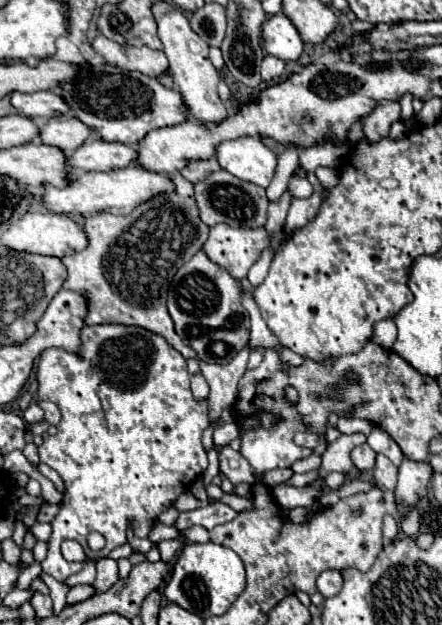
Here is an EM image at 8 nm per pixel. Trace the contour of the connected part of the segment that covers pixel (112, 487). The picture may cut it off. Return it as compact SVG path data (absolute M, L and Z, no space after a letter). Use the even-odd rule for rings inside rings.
M104 324L104 326L86 326L86 328L84 328L84 330L82 330L82 340L86 340L86 342L84 342L84 348L82 348L82 352L80 352L80 354L70 354L70 352L66 352L66 350L62 350L62 348L48 348L48 350L46 350L46 352L42 352L42 354L40 354L40 358L38 358L38 370L36 370L36 376L38 376L38 384L40 384L40 386L38 386L38 398L40 398L40 400L50 400L50 402L54 402L54 404L56 404L56 406L58 406L58 408L60 408L60 412L62 412L62 420L60 420L60 424L58 424L58 434L56 434L56 436L52 436L52 438L46 438L46 440L44 440L44 442L42 442L42 446L40 446L40 448L38 448L38 450L40 450L40 462L44 462L44 464L48 464L48 466L50 466L50 468L54 468L54 470L56 470L56 472L58 472L58 474L60 474L60 476L62 476L62 478L64 478L64 482L66 482L66 492L64 492L64 500L62 500L62 508L60 508L60 512L58 512L58 514L56 514L56 518L54 518L54 520L52 520L52 538L50 538L50 540L48 540L48 556L46 556L46 560L44 560L44 562L42 562L42 570L44 570L44 572L46 572L46 574L50 574L50 576L54 576L54 578L56 578L56 580L58 580L58 582L64 582L64 580L66 580L66 578L68 578L68 576L70 576L70 574L76 574L76 572L80 572L80 570L82 570L82 568L84 568L84 562L64 562L64 558L62 558L62 554L60 554L60 544L62 544L62 540L68 540L68 538L72 538L72 540L76 540L76 542L80 542L80 544L82 544L82 548L84 548L84 552L86 552L86 558L100 558L100 556L106 556L106 554L108 554L108 552L110 552L110 550L112 550L112 548L116 548L116 546L120 546L120 544L124 544L124 542L126 542L126 528L132 528L132 530L134 530L134 534L136 534L136 536L138 536L138 538L146 538L146 534L148 534L148 532L150 532L150 528L152 528L152 520L154 520L154 518L156 518L156 516L158 516L158 514L160 514L160 512L164 512L164 510L168 510L168 508L170 508L170 504L172 504L172 500L174 500L174 498L178 498L178 496L180 496L180 494L182 494L182 492L186 492L186 490L188 490L188 488L190 488L190 484L192 484L192 482L194 482L194 478L198 478L198 476L200 476L200 474L204 474L204 472L206 472L206 468L208 468L208 454L206 454L206 450L204 450L204 446L202 446L202 432L204 432L204 430L206 430L206 428L208 428L208 426L210 426L210 418L208 418L208 400L196 400L196 398L194 398L194 396L192 396L192 390L190 390L190 374L188 374L188 370L186 370L186 360L184 360L184 358L182 358L182 354L180 354L180 352L176 352L176 350L174 350L174 348L172 348L172 346L170 346L170 344L168 344L168 342L166 342L166 340L162 340L162 336L154 336L154 334L152 334L152 332L146 332L146 330L144 330L144 328L132 328L132 326L108 326L108 324ZM66 380L84 380L84 382L90 382L90 386L92 386L92 388L94 388L94 392L96 392L96 394L98 394L98 398L100 398L100 404L102 404L102 410L104 410L104 418L106 418L106 424L108 424L108 440L106 440L106 444L104 444L104 446L98 446L98 448L88 448L88 446L86 446L86 434L88 434L88 428L72 428L72 418L66 418L66 414L64 414L64 412L66 412L66 406L70 406L70 408L68 408L68 410L72 410L72 402L74 402L74 398L72 398L72 400L66 400L66 394L64 394L64 384L66 384ZM90 532L100 532L100 534L102 534L102 536L104 536L104 538L106 538L106 546L104 546L104 548L102 548L102 550L100 550L100 552L94 552L94 550L90 550L90 548L88 548L88 544L86 544L86 536L88 536L88 534L90 534Z

